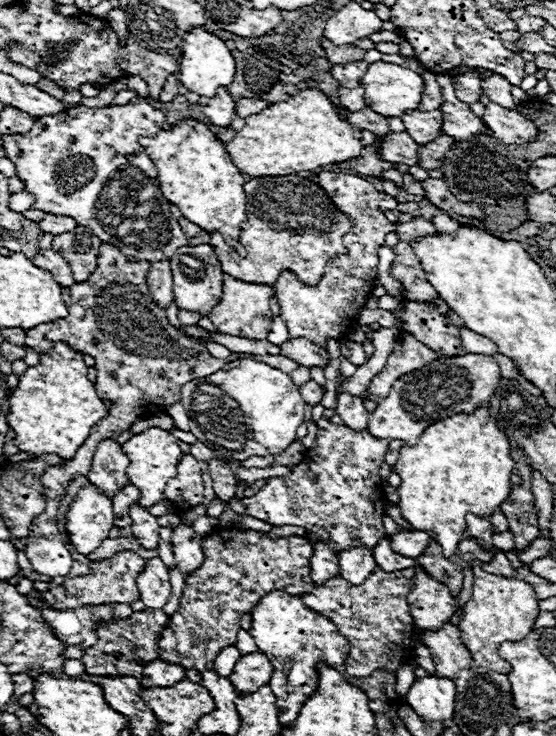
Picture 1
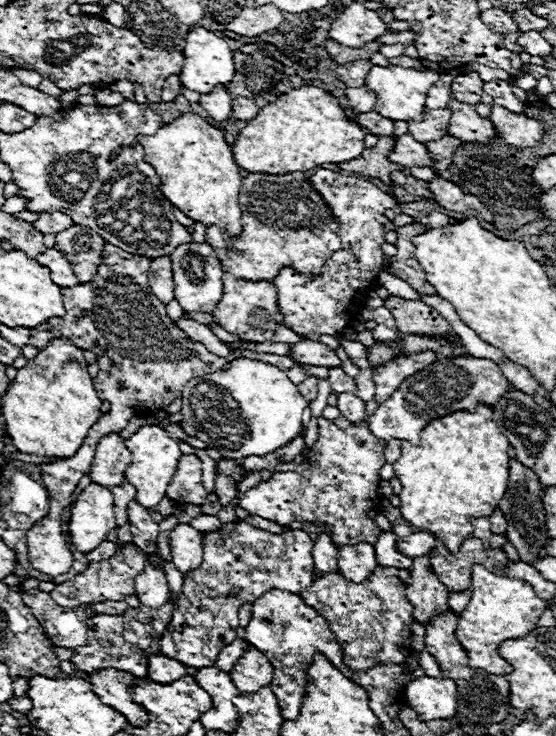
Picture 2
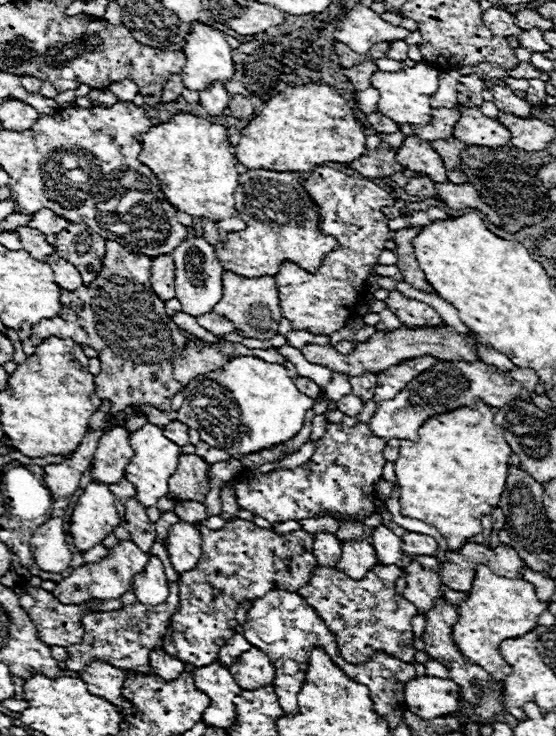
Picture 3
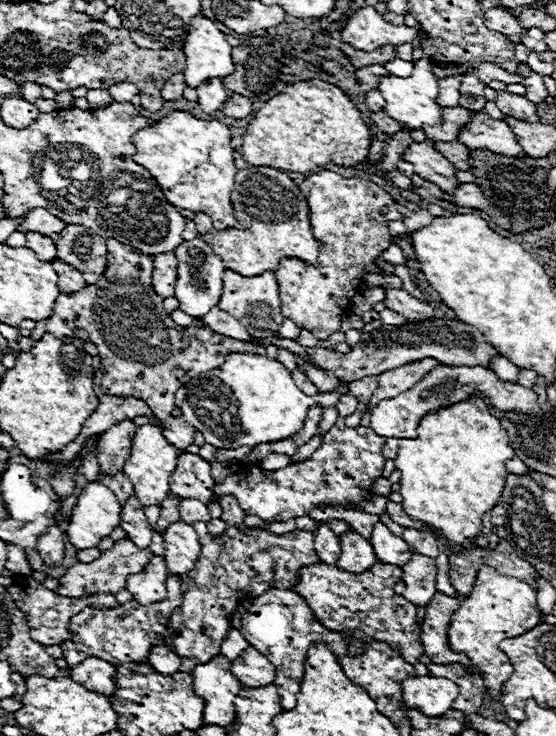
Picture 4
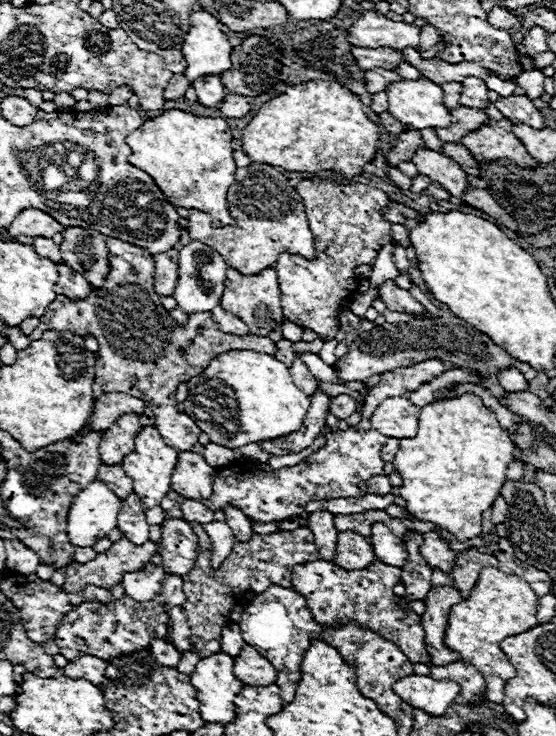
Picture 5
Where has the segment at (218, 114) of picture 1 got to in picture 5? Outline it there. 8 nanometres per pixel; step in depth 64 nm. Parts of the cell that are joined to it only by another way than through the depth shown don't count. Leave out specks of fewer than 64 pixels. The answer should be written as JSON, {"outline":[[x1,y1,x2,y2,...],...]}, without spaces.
{"outline":[[202,76,192,82,192,88,196,90,198,102,206,108,218,108,220,100,226,96,226,88,220,82,220,76]]}

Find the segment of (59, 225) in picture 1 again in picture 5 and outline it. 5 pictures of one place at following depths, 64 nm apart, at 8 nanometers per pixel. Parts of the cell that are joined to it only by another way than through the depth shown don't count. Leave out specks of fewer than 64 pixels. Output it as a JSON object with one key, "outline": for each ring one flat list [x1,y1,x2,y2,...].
{"outline":[[26,208,14,218,14,224,10,226,10,236,46,236,46,238,52,238,56,232,62,232,62,230,64,230,64,226,58,224,46,212,36,210,36,208]]}

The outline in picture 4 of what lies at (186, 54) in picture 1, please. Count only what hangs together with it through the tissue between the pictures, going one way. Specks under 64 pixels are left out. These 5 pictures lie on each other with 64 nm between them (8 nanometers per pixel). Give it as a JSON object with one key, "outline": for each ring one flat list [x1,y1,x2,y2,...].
{"outline":[[206,16,192,18,182,52,186,56,184,78,190,88,196,88,210,78,224,78,228,72,234,72,230,56,232,46,226,42,224,32,216,28,216,22]]}

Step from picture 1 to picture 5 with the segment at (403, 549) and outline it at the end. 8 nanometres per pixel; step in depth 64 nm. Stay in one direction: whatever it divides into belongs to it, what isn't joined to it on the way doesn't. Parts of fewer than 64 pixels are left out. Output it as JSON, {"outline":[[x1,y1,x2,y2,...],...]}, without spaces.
{"outline":[[438,532,424,534,424,544,420,548,420,556,426,560,430,568,438,568,444,574,450,574,456,566,456,552,448,546,446,540,440,538]]}

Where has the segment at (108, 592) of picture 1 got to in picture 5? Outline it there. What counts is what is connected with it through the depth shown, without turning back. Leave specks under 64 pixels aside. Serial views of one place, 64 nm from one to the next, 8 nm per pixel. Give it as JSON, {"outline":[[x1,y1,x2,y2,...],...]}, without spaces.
{"outline":[[120,538,110,546,108,552,96,554,94,560,86,564,72,562,66,570,66,582,64,590,82,590,86,584,112,588,114,584,120,584,122,572,136,572,148,564,148,560,158,552,158,546,148,540,142,546,132,544,130,540]]}

